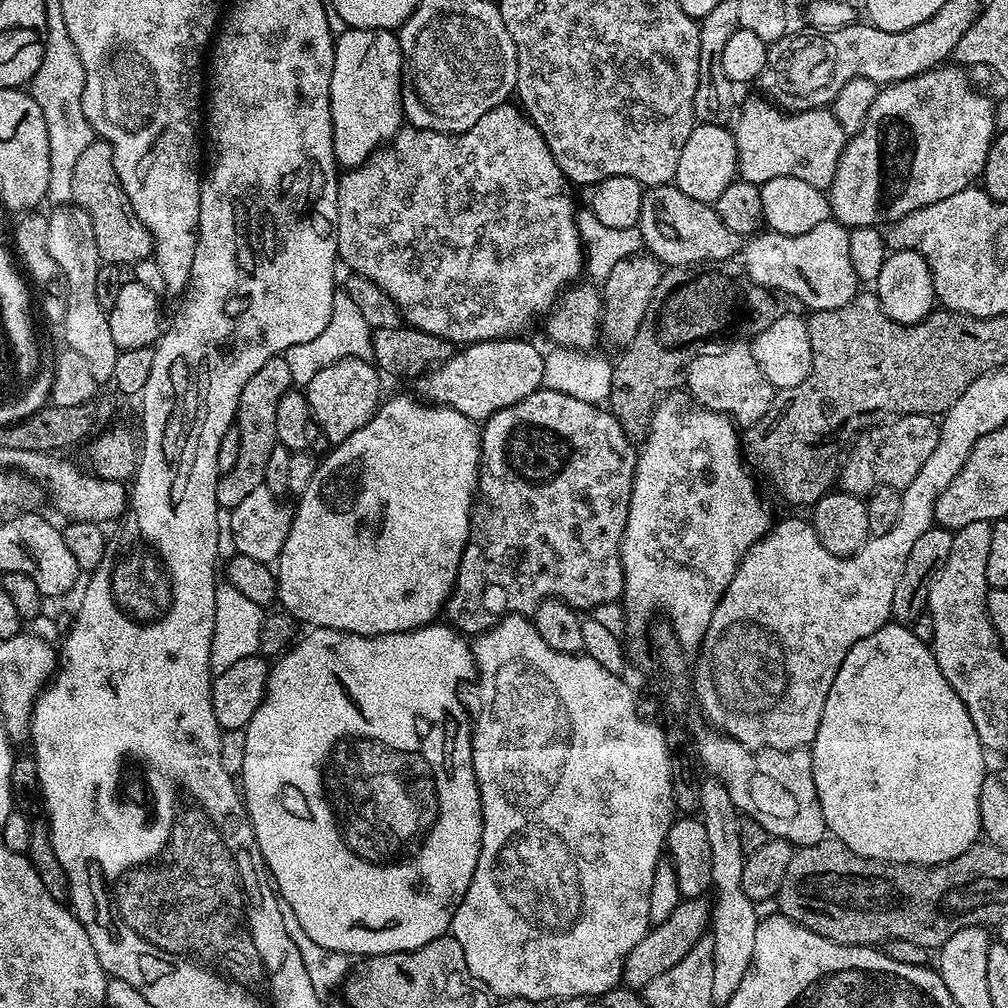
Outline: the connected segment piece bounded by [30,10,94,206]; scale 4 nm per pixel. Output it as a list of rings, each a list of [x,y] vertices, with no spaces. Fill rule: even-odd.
[[[53,11],[46,18],[44,35],[44,53],[38,70],[30,81],[30,91],[34,102],[42,106],[42,118],[46,118],[46,130],[50,134],[50,186],[47,199],[53,205],[67,204],[72,200],[74,165],[78,162],[82,150],[90,146],[94,133],[90,122],[82,114],[82,90],[84,89],[84,67],[74,42],[66,30],[66,22],[60,11]]]

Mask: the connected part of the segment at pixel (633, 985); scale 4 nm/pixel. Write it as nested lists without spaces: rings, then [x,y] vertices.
[[[681,899],[680,905],[660,924],[649,927],[646,938],[630,950],[630,954],[624,960],[623,983],[632,990],[643,990],[647,984],[654,982],[658,974],[666,974],[670,966],[678,966],[686,954],[697,942],[705,936],[710,928],[710,904],[707,899],[695,900]]]

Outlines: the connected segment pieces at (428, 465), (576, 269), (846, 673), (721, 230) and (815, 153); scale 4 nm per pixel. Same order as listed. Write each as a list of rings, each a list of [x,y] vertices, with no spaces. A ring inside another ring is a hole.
[[[392,396],[389,400],[387,397],[370,418],[370,422],[362,426],[362,430],[354,430],[350,438],[335,445],[331,449],[332,453],[317,463],[316,473],[310,479],[309,486],[298,496],[300,505],[295,505],[290,534],[286,534],[286,542],[274,571],[279,607],[289,612],[301,625],[312,624],[308,626],[313,629],[333,628],[339,632],[363,636],[385,636],[391,632],[409,632],[415,628],[423,628],[425,624],[433,623],[439,617],[436,616],[439,612],[441,615],[445,611],[448,595],[456,584],[456,571],[460,568],[464,547],[468,545],[472,509],[480,482],[482,428],[477,421],[466,418],[466,414],[458,414],[458,410],[444,408],[441,404],[425,402],[413,396]]]
[[[505,102],[498,105],[494,110],[490,110],[486,114],[482,114],[482,118],[478,118],[478,122],[474,122],[474,126],[470,126],[470,130],[465,132],[431,132],[425,128],[414,128],[411,126],[401,127],[400,131],[388,141],[387,144],[376,149],[369,156],[366,162],[362,162],[356,168],[349,168],[337,179],[338,186],[338,222],[336,223],[336,250],[341,261],[344,260],[349,264],[351,271],[358,276],[365,276],[374,281],[378,286],[382,286],[382,290],[386,290],[386,294],[390,294],[390,298],[398,306],[400,315],[405,325],[417,328],[423,332],[434,334],[443,340],[449,340],[454,346],[467,346],[469,344],[477,344],[483,340],[507,340],[509,338],[519,337],[532,324],[535,316],[543,317],[552,311],[557,300],[560,299],[562,293],[569,286],[577,283],[581,279],[582,273],[586,268],[586,257],[584,255],[584,243],[580,241],[580,231],[576,225],[576,217],[578,215],[578,207],[572,201],[572,196],[568,193],[570,189],[569,181],[565,180],[562,170],[558,166],[558,162],[554,162],[554,154],[550,150],[550,146],[546,146],[546,142],[542,138],[542,134],[536,129],[535,124],[528,119],[527,115],[515,103]]]
[[[899,622],[883,624],[874,634],[862,638],[842,658],[842,666],[838,666],[838,674],[834,678],[834,686],[830,686],[830,694],[826,694],[826,706],[822,706],[822,722],[818,722],[818,734],[810,746],[812,754],[812,773],[814,786],[818,794],[818,802],[822,806],[822,818],[825,829],[835,839],[841,840],[850,850],[859,856],[875,860],[889,860],[899,864],[945,864],[947,860],[958,858],[966,849],[977,843],[981,835],[979,818],[979,788],[986,773],[984,759],[986,753],[980,744],[978,730],[974,730],[974,722],[970,722],[970,714],[966,714],[966,706],[962,706],[962,698],[954,694],[950,682],[942,678],[942,670],[938,670],[938,662],[934,658],[931,647],[923,644],[912,633],[911,627]]]
[[[675,183],[653,184],[647,189],[642,198],[641,214],[638,223],[640,234],[644,238],[644,248],[655,256],[664,266],[691,266],[706,264],[713,260],[731,261],[732,255],[739,253],[742,248],[742,238],[722,223],[718,218],[715,207],[711,203],[704,204],[687,197],[682,190],[676,188]]]
[[[767,99],[748,100],[739,105],[734,116],[732,136],[737,144],[739,179],[764,184],[770,178],[800,178],[811,186],[827,190],[834,182],[834,172],[842,158],[849,133],[828,108],[805,112],[784,111]],[[736,124],[736,126],[735,126]]]

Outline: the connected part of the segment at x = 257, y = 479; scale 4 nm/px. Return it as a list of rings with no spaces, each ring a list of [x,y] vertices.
[[[283,356],[270,358],[254,373],[254,378],[250,378],[250,382],[242,386],[240,405],[234,421],[234,427],[240,435],[238,462],[234,462],[232,469],[223,473],[216,483],[216,503],[221,509],[236,508],[238,502],[244,501],[253,490],[262,487],[266,474],[266,462],[269,462],[270,452],[278,443],[276,438],[278,402],[282,400],[282,394],[286,394],[292,387],[290,366],[286,366]]]

